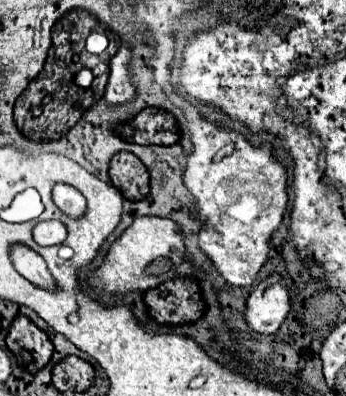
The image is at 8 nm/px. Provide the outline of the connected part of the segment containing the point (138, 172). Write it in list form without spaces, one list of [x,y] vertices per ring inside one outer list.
[[[117,152],[109,162],[109,178],[127,200],[141,200],[149,194],[149,174],[131,152]]]

